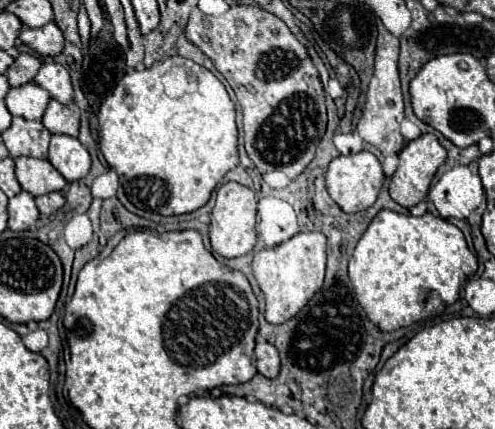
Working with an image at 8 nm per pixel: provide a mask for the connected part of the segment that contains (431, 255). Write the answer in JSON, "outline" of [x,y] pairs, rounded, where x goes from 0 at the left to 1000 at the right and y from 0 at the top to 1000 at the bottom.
{"outline":[[[772,490],[752,508],[743,536],[723,559],[703,615],[703,643],[711,657],[711,676],[727,713],[743,732],[743,741],[772,774],[796,774],[861,737],[861,723],[848,704],[848,685],[857,681],[881,676],[897,709],[917,709],[929,690],[929,667],[962,634],[962,625],[966,625],[966,601],[945,583],[937,545],[905,513],[873,503],[869,494],[861,494],[857,503],[828,503],[828,499]]]}

